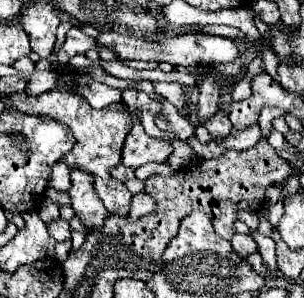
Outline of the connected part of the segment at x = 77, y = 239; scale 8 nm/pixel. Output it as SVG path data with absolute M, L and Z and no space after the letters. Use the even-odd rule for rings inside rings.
M78 218L70 222L70 228L72 228L72 250L78 250L86 240L86 232L82 230L82 224L78 222Z

